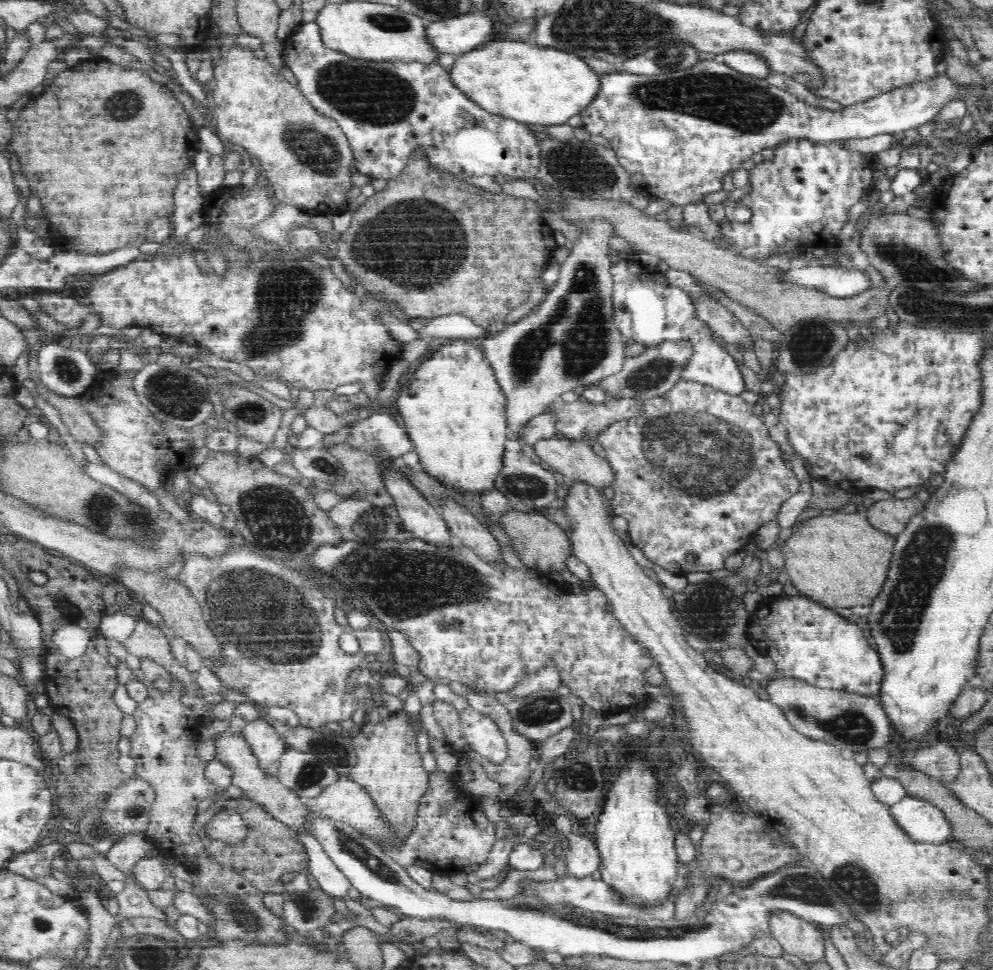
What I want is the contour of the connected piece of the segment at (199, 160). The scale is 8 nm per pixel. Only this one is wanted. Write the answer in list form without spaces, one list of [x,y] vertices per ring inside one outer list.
[[[200,151],[195,156],[194,168],[197,172],[198,185],[203,198],[213,196],[223,188],[224,175],[228,172],[224,166],[225,158],[210,152]]]

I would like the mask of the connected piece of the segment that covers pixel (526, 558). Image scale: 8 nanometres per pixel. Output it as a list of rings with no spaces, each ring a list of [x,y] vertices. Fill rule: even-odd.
[[[512,509],[500,517],[499,523],[512,541],[517,557],[528,569],[538,569],[542,573],[566,570],[566,557],[572,555],[573,552],[568,533],[545,518],[544,513]]]

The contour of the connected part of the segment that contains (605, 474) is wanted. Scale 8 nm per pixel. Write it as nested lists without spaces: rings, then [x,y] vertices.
[[[571,438],[540,440],[534,446],[542,464],[565,476],[570,482],[586,482],[603,490],[614,480],[613,466],[600,458],[590,444]]]

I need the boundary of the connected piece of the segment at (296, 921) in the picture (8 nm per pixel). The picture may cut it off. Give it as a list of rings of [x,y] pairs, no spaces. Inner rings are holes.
[[[298,872],[291,882],[284,884],[283,893],[290,897],[289,900],[284,901],[282,916],[287,928],[291,931],[302,934],[326,927],[331,922],[331,917],[337,914],[334,907],[334,897],[323,892],[305,872]]]

